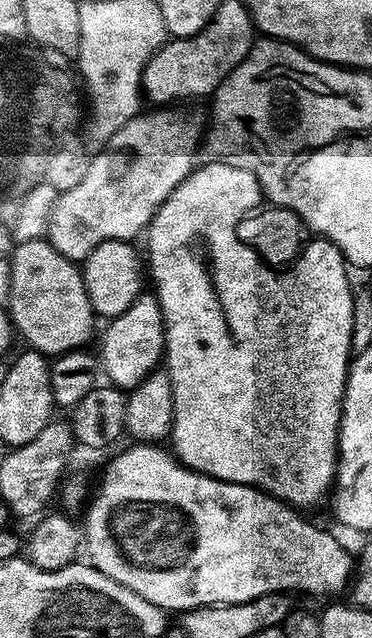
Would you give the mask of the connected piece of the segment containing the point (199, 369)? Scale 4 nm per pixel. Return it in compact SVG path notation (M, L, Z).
M212 159L207 162L209 165L203 163L197 164L193 168L188 177L182 179L179 188L165 199L158 207L156 214L152 217L146 230L146 238L148 237L148 257L146 253L146 269L150 274L150 285L156 295L156 301L160 305L162 317L164 318L164 352L166 354L166 368L172 386L174 387L174 419L172 420L172 436L170 438L170 449L177 461L188 469L194 470L196 473L205 473L207 477L213 477L219 481L233 481L239 485L248 485L251 489L258 489L262 493L267 493L269 497L275 497L276 500L284 502L286 505L295 507L297 510L305 511L311 505L316 505L320 500L329 496L330 490L336 479L336 444L340 438L340 416L342 415L342 407L344 406L344 384L348 381L348 366L350 358L353 356L351 347L351 323L353 322L352 299L354 292L354 285L348 282L349 266L344 260L342 251L338 251L338 247L334 247L332 241L324 241L323 243L316 243L320 245L305 244L301 248L295 261L291 262L287 267L276 268L264 264L264 260L254 252L250 247L246 247L246 243L242 243L236 234L236 228L240 222L240 218L248 216L261 204L262 190L258 179L249 169L244 169L240 165L232 165L228 161L221 161L219 159Z

